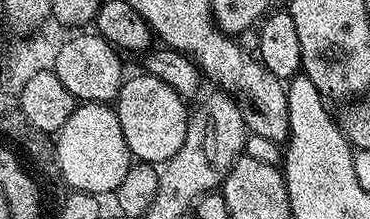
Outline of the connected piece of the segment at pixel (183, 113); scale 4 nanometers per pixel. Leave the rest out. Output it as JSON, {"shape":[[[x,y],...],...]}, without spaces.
{"shape":[[[142,75],[128,76],[119,89],[119,96],[113,108],[119,116],[121,131],[129,147],[132,158],[139,163],[162,163],[173,155],[185,143],[185,131],[189,120],[189,109],[186,109],[184,98],[173,91],[159,77]]]}

